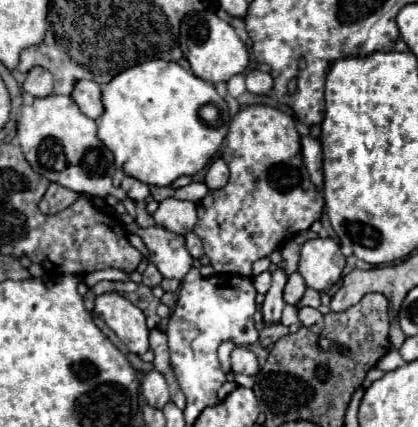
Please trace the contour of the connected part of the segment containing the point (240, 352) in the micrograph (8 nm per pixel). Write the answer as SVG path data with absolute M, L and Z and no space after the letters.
M235 348L231 354L231 366L233 366L233 372L241 372L249 376L255 376L259 372L257 356L249 348Z

